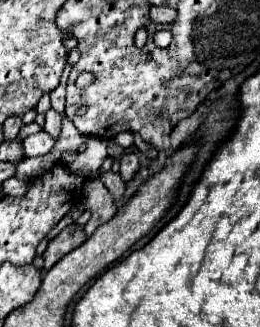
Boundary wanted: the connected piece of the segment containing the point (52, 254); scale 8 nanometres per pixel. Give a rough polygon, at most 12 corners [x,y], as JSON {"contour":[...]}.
{"contour":[[65,227],[43,253],[45,271],[85,241],[83,227]]}

